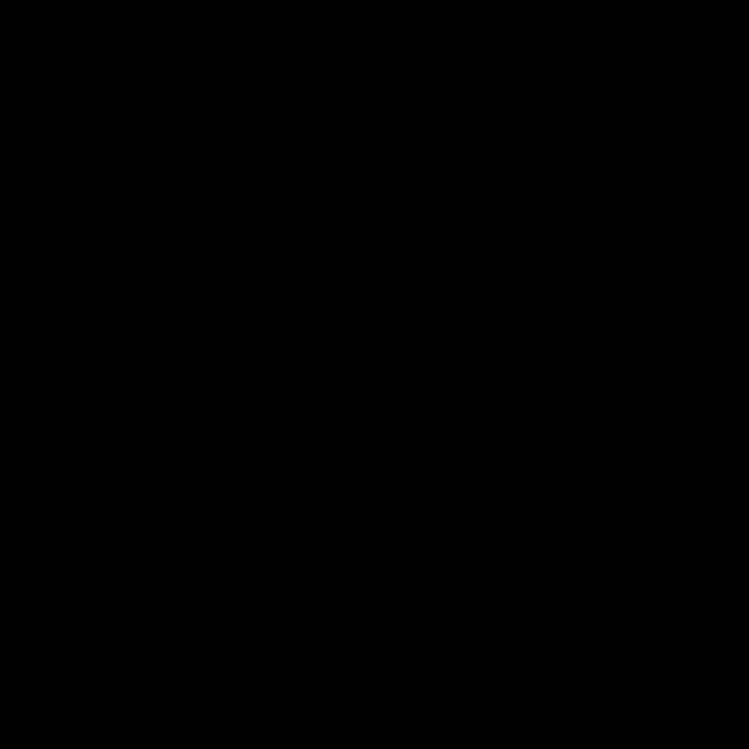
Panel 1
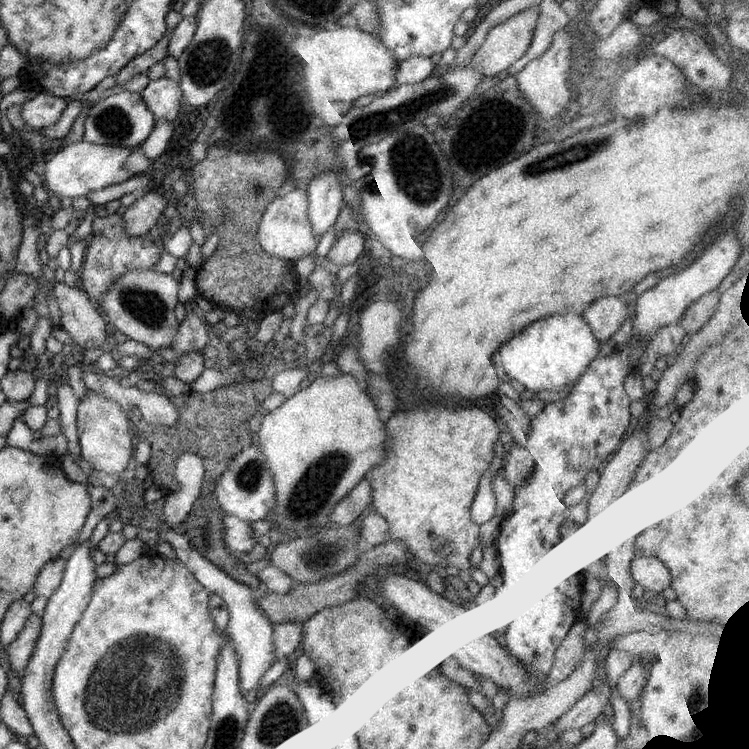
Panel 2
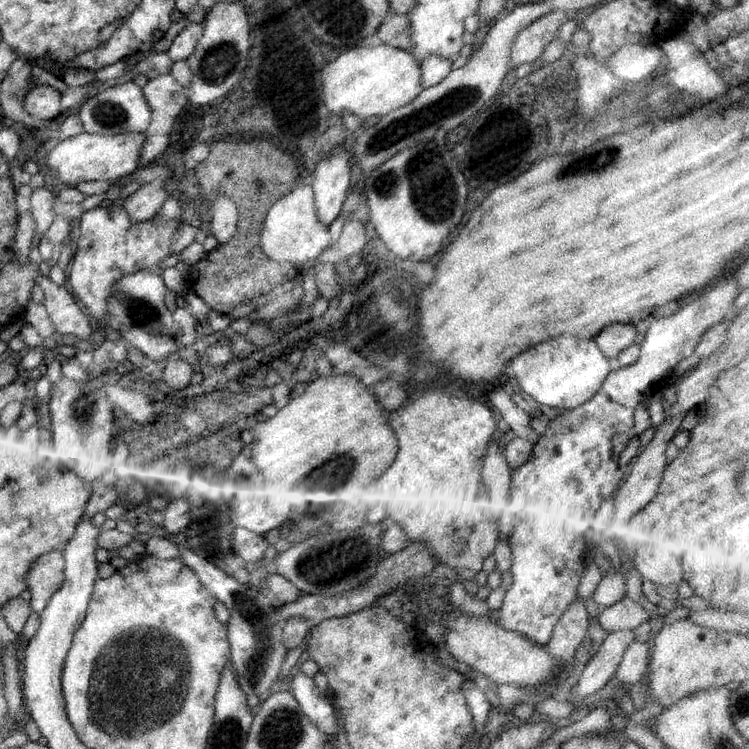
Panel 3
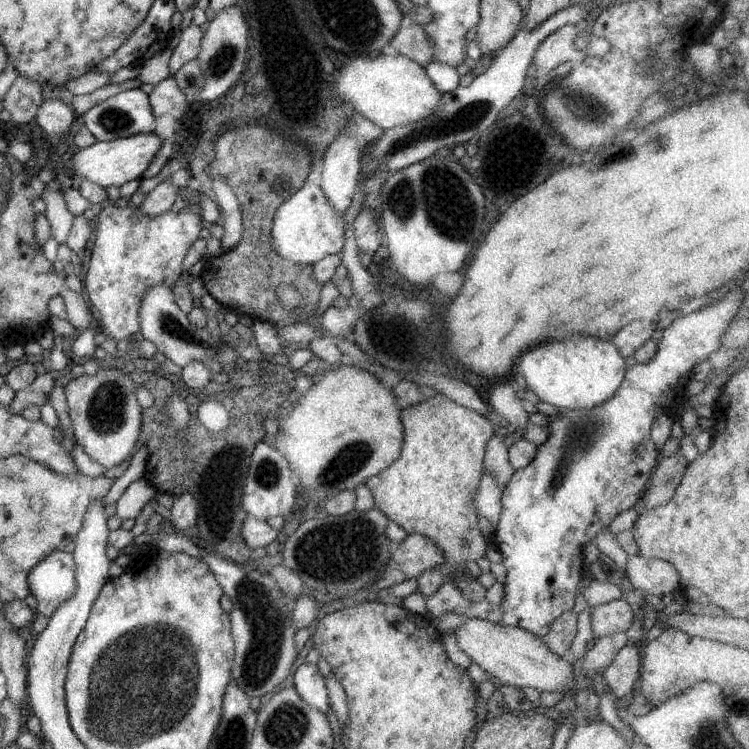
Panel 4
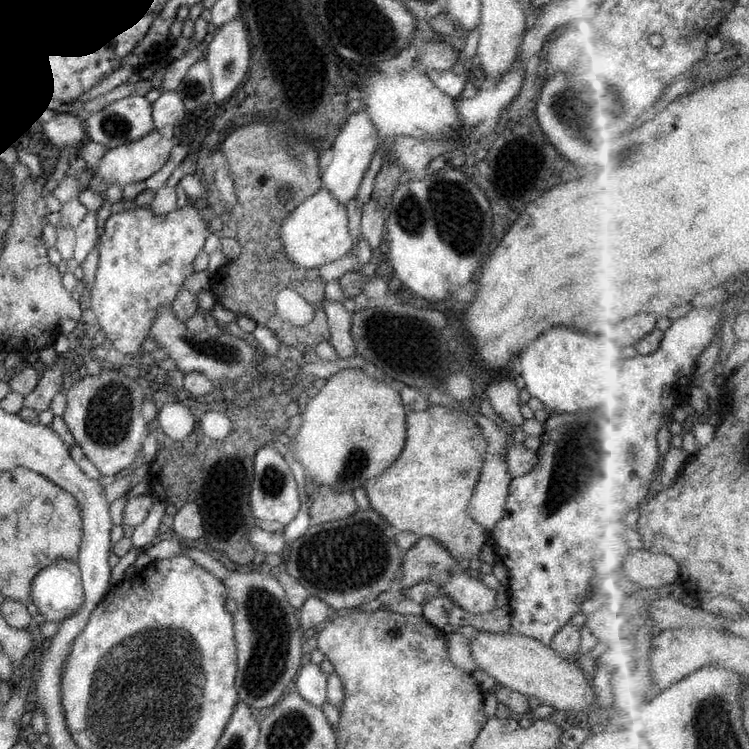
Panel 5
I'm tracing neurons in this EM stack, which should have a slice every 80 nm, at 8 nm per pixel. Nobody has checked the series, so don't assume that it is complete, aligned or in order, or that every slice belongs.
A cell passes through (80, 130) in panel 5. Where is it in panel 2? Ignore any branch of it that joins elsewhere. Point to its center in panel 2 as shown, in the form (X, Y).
(43, 111)

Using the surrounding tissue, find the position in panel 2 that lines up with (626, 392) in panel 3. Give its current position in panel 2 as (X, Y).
(622, 368)

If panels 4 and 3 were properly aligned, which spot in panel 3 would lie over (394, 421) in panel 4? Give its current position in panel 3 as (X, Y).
(388, 422)

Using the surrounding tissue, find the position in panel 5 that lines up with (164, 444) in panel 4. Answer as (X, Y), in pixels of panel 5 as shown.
(165, 452)

